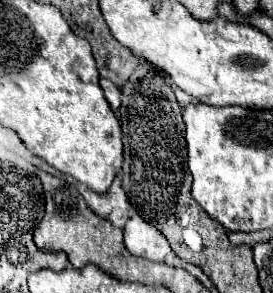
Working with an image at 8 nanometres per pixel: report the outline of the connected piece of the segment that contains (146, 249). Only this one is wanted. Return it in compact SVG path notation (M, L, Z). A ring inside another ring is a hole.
M132 216L124 226L124 246L130 254L152 262L164 262L172 252L168 240L140 216Z

